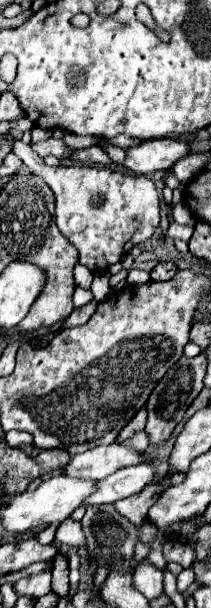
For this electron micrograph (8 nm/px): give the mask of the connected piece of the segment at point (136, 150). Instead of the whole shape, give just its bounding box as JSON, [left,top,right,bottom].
[122,138,190,174]

